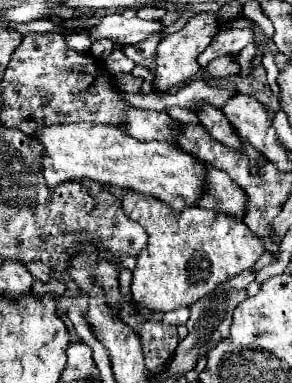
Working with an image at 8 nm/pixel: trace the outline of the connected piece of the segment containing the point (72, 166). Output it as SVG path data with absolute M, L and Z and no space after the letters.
M92 122L44 126L34 134L44 146L42 174L50 188L68 180L94 180L154 196L170 204L176 212L186 206L196 206L202 196L206 180L204 164L170 142L142 142L128 136L122 128Z

